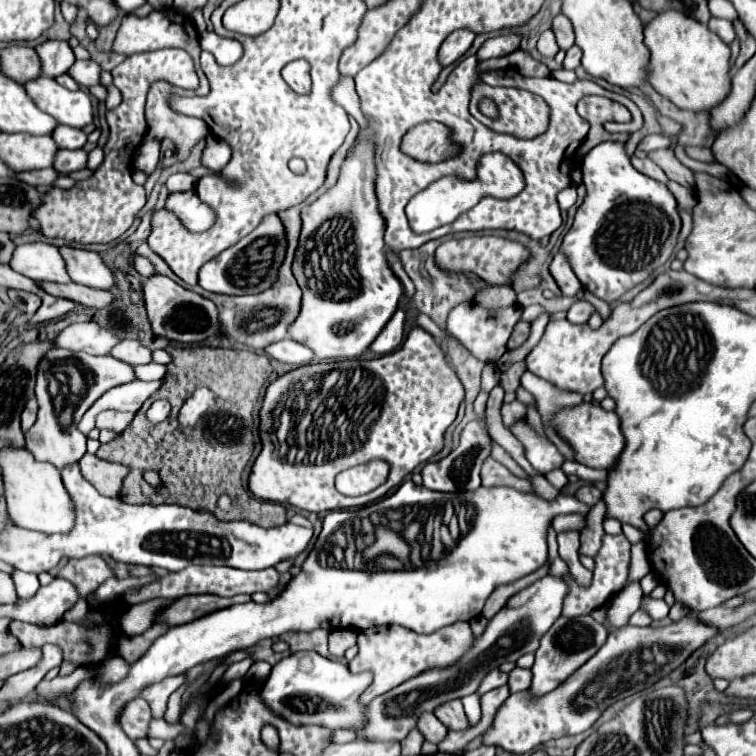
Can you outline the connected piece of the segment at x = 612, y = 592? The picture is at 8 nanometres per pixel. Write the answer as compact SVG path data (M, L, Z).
M603 535L603 545L597 551L595 559L595 569L593 569L593 579L589 587L581 587L575 577L571 573L563 575L563 581L569 585L569 593L565 595L563 601L563 617L579 617L579 615L587 615L597 607L603 607L611 597L615 597L621 589L627 587L629 583L629 549L631 543L627 541L625 535Z

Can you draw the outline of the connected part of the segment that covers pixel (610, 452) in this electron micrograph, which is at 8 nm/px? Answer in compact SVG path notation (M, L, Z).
M579 405L577 409L567 409L557 417L557 425L561 425L561 431L565 433L565 439L573 445L575 449L575 459L587 467L593 469L613 469L619 461L619 455L625 449L625 437L621 431L621 419L617 413L605 411L599 405Z

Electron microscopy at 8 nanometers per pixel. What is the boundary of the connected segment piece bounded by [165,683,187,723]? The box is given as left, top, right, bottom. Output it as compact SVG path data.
M187 683L181 685L171 697L169 697L169 703L167 703L167 713L165 713L165 719L167 723L177 723L179 721L179 715L181 715L181 695L187 691Z

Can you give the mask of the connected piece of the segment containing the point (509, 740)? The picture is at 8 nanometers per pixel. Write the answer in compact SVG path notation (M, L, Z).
M691 615L659 629L631 625L613 629L605 645L589 659L589 663L577 669L565 685L559 685L553 693L541 697L541 701L529 701L527 691L509 695L509 699L499 707L493 727L483 735L483 743L501 745L511 753L527 753L549 739L583 733L593 727L597 717L601 717L609 705L651 687L717 633L717 629L709 629L699 621L693 621Z

